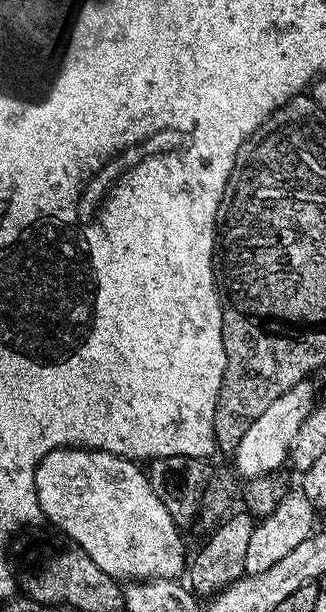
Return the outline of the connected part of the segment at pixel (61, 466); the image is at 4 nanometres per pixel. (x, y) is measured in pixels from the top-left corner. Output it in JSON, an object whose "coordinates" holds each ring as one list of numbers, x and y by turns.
{"coordinates":[[61,447,58,451,47,453,47,457,37,463,35,473,35,489,41,514,65,534,62,536,66,540,78,543,87,557,91,557,91,561,103,569,103,573,118,581,180,580,187,571,185,543,181,540,182,528,155,493,148,474,137,467,140,466,132,459,112,455,109,451,94,451,88,447]]}

